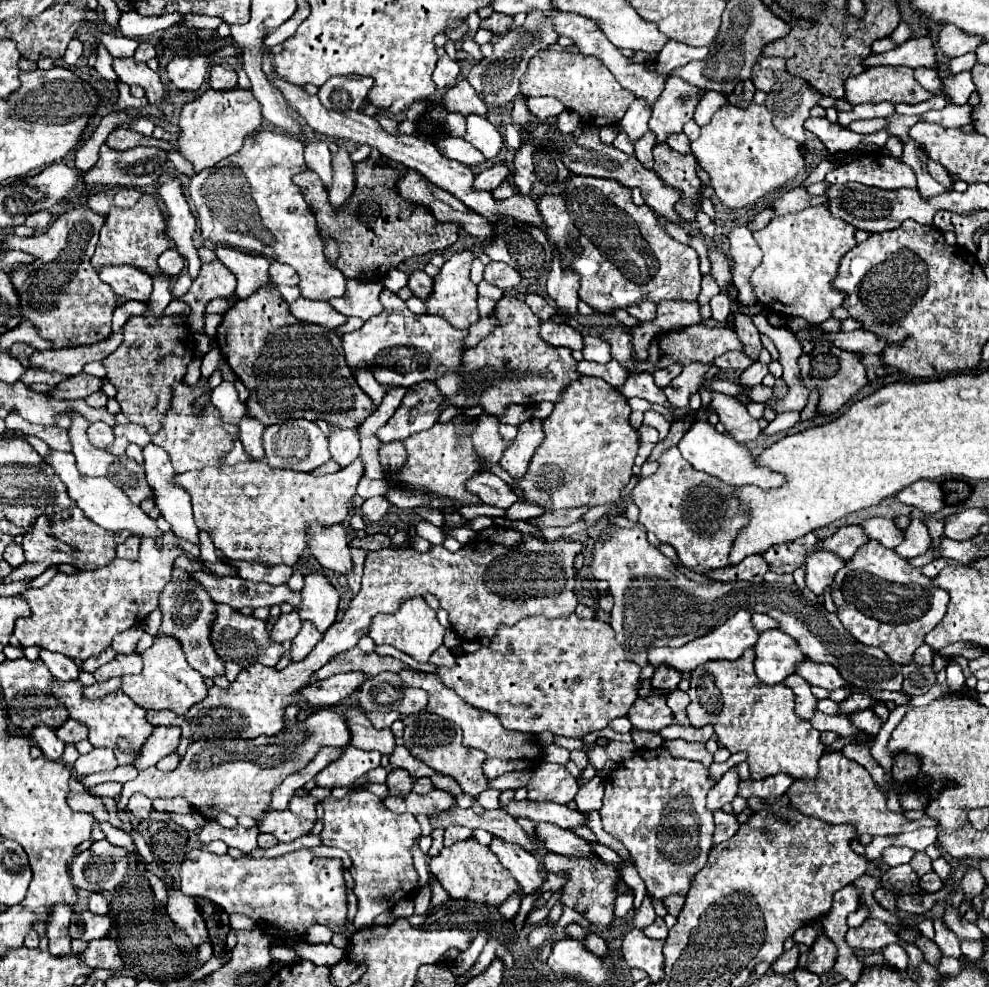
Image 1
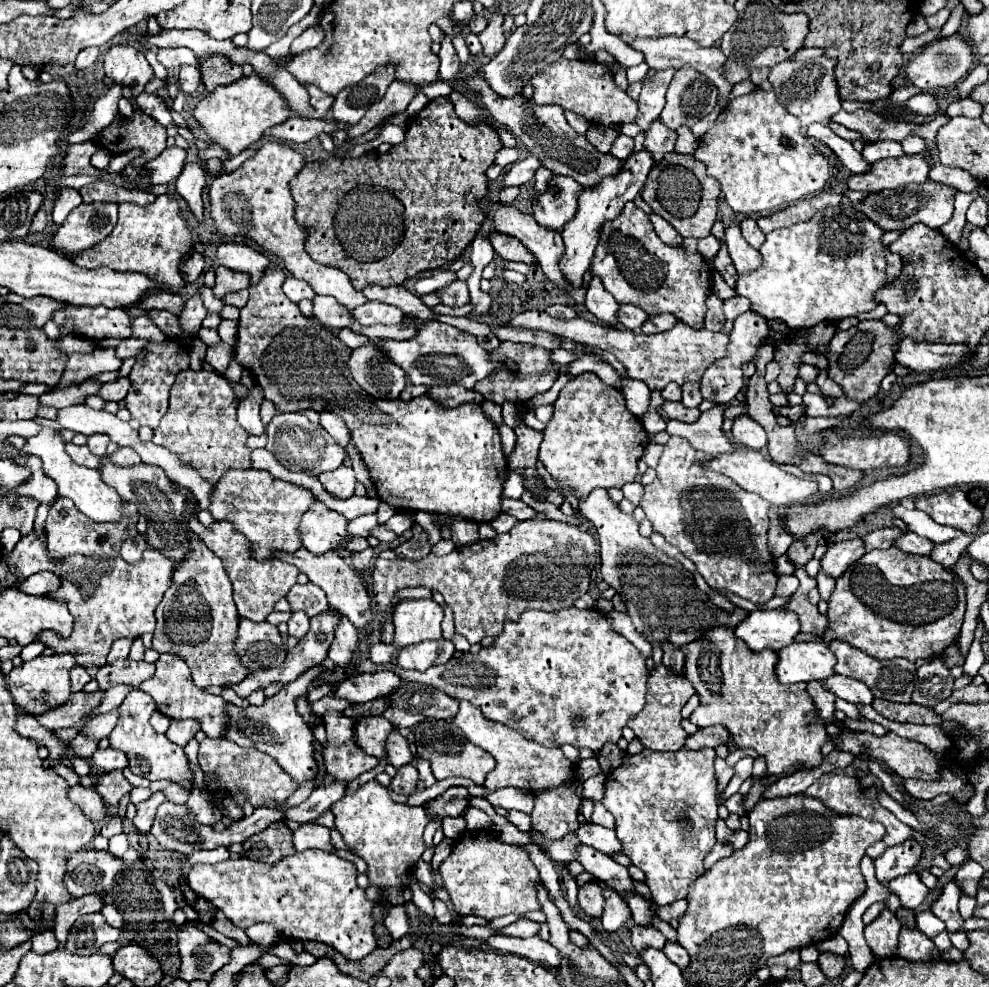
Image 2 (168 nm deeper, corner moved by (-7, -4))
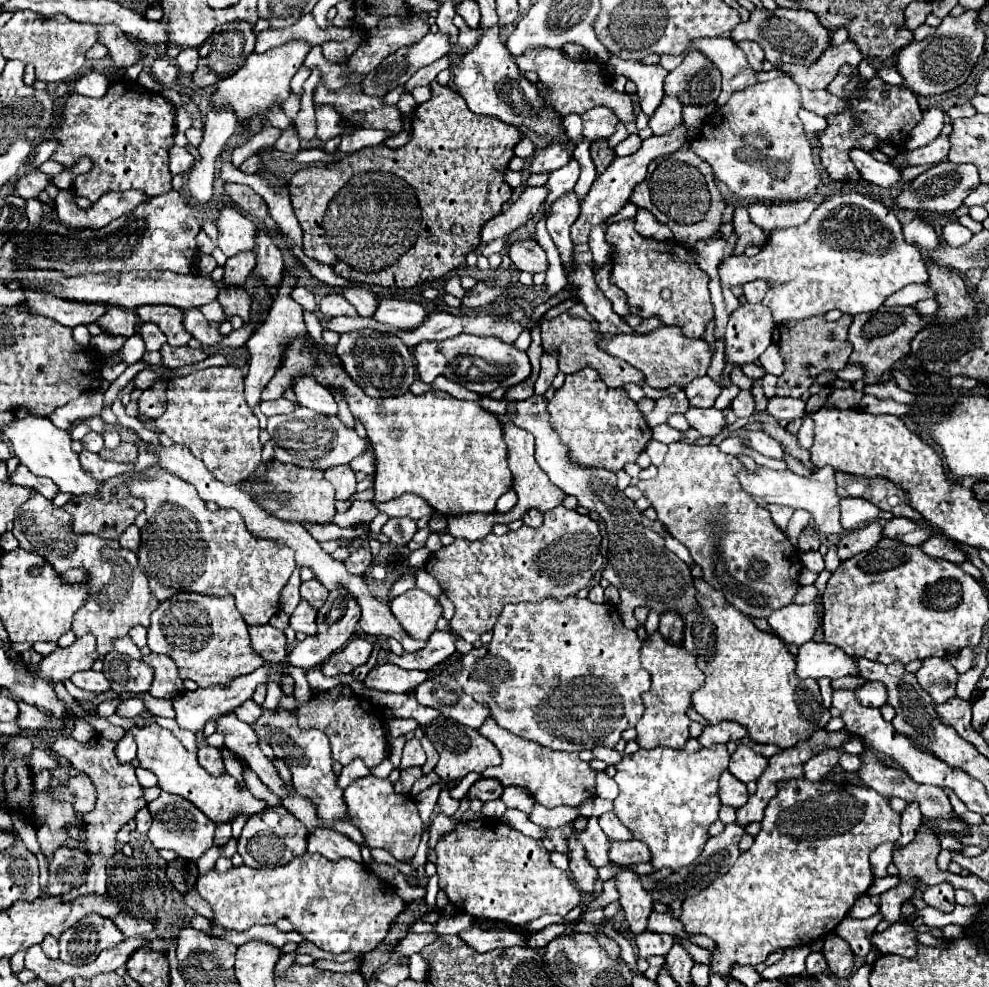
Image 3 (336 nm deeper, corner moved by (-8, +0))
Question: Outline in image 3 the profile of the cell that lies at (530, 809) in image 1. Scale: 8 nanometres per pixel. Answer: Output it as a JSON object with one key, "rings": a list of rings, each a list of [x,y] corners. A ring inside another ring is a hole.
{"rings":[[[611,840],[609,858],[615,864],[649,862],[649,846],[641,844],[639,840],[631,840],[631,842],[615,842],[615,840]]]}

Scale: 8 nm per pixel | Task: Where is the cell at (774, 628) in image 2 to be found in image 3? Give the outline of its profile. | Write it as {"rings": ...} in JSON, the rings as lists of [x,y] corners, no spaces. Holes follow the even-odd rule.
{"rings":[[[817,596],[811,604],[789,604],[781,610],[775,610],[769,616],[769,624],[783,642],[801,646],[813,638],[821,624],[819,602],[821,598]]]}

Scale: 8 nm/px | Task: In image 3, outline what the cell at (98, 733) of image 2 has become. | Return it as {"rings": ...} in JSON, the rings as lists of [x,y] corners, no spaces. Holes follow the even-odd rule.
{"rings":[[[135,696],[135,698],[129,698],[129,700],[125,700],[121,706],[119,706],[119,710],[117,710],[117,716],[121,716],[121,718],[133,718],[133,716],[139,716],[141,712],[145,712],[147,710],[147,706],[145,706],[145,702],[143,702],[143,698],[141,696]]]}

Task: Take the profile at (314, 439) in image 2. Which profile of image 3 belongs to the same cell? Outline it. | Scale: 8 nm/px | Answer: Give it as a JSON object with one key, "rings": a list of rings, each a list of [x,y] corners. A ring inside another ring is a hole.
{"rings":[[[297,408],[297,412],[287,416],[271,416],[267,432],[271,434],[271,442],[275,446],[275,458],[301,468],[327,470],[343,466],[367,450],[367,440],[359,438],[357,432],[345,426],[337,416],[325,416],[309,408]]]}

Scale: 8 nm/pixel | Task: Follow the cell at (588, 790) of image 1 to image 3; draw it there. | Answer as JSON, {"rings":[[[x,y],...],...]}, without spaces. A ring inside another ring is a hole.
{"rings":[[[613,812],[603,814],[603,816],[599,818],[599,824],[601,824],[603,832],[607,834],[607,838],[611,838],[611,840],[617,840],[617,842],[627,842],[627,840],[633,840],[633,836],[631,836],[629,828],[625,828],[625,826],[617,820],[617,816],[615,816]]]}

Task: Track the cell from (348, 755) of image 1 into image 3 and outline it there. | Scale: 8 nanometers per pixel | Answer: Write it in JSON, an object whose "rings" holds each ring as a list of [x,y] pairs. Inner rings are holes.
{"rings":[[[343,684],[331,688],[329,692],[321,692],[313,696],[307,704],[303,704],[297,712],[299,726],[303,730],[323,730],[329,736],[331,742],[331,754],[333,760],[347,766],[351,760],[361,758],[369,768],[377,766],[383,758],[387,758],[387,740],[385,740],[385,720],[383,712],[367,702],[365,698],[359,698],[355,694],[345,696]]]}

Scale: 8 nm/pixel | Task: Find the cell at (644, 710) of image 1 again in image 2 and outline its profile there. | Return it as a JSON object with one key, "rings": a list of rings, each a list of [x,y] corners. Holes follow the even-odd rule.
{"rings":[[[664,664],[656,666],[654,672],[648,678],[648,694],[646,694],[646,706],[642,712],[638,712],[632,720],[628,720],[628,726],[634,730],[634,734],[642,740],[644,748],[650,750],[680,750],[686,740],[686,732],[680,726],[680,710],[688,702],[688,698],[694,694],[694,686],[684,676],[674,676]]]}

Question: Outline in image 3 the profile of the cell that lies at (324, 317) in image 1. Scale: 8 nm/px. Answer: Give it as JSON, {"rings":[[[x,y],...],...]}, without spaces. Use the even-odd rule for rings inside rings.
{"rings":[[[327,294],[319,300],[319,314],[323,318],[333,316],[357,316],[357,310],[339,294]]]}

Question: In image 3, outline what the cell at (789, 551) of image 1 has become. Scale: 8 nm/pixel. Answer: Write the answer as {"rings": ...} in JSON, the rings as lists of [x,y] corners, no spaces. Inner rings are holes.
{"rings":[[[807,526],[801,534],[799,534],[799,550],[801,552],[809,552],[809,550],[819,550],[819,536],[817,536],[817,532],[811,528],[811,526]]]}

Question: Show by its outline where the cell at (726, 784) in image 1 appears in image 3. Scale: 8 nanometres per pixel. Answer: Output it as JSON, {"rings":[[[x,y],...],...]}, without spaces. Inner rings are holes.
{"rings":[[[739,744],[737,750],[731,754],[731,764],[729,764],[729,772],[741,780],[743,784],[757,780],[765,768],[769,766],[769,760],[765,756],[755,754],[747,744]]]}

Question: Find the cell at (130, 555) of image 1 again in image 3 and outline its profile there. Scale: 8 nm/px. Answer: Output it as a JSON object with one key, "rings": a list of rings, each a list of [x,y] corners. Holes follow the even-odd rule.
{"rings":[[[131,524],[131,526],[121,534],[119,544],[121,544],[123,548],[127,548],[127,550],[137,552],[137,548],[139,548],[139,528],[137,528],[135,524]]]}

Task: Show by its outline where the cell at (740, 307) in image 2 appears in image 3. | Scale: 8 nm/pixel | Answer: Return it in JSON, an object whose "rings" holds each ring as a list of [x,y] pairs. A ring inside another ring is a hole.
{"rings":[[[755,280],[755,282],[747,282],[745,284],[745,298],[747,302],[761,302],[765,292],[769,290],[771,286],[767,286],[765,280]]]}

